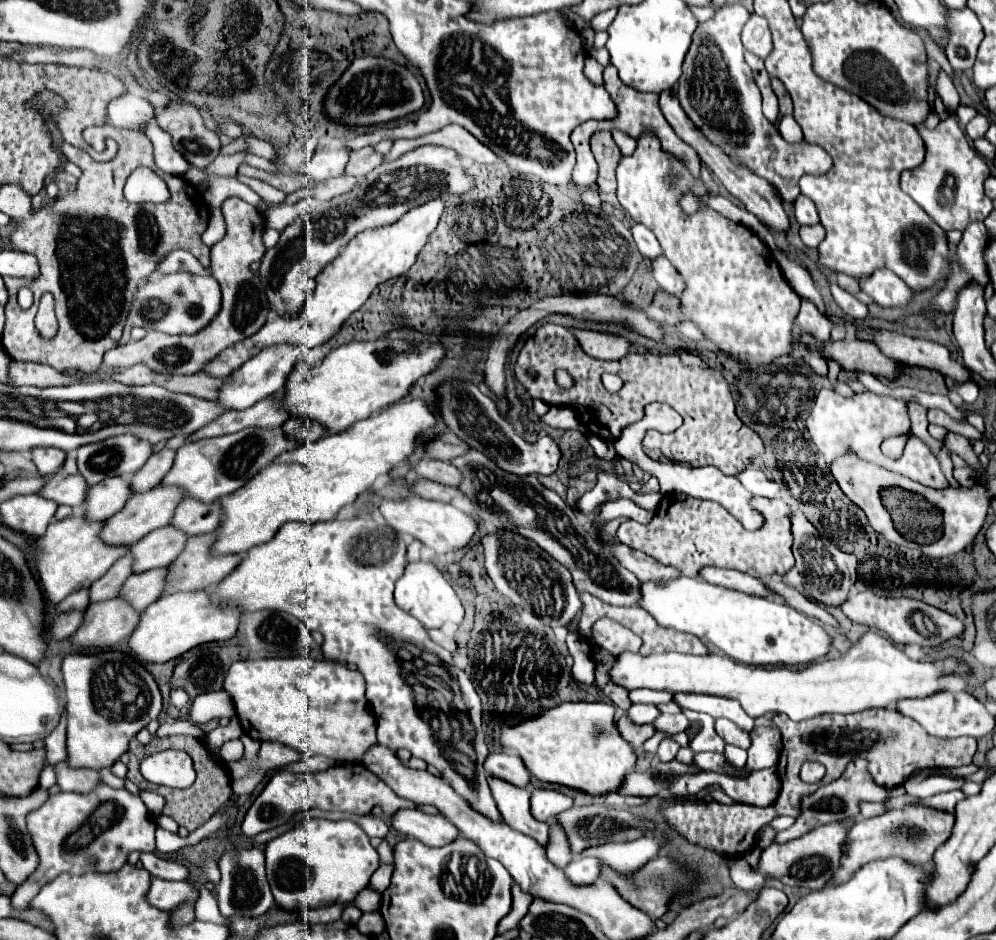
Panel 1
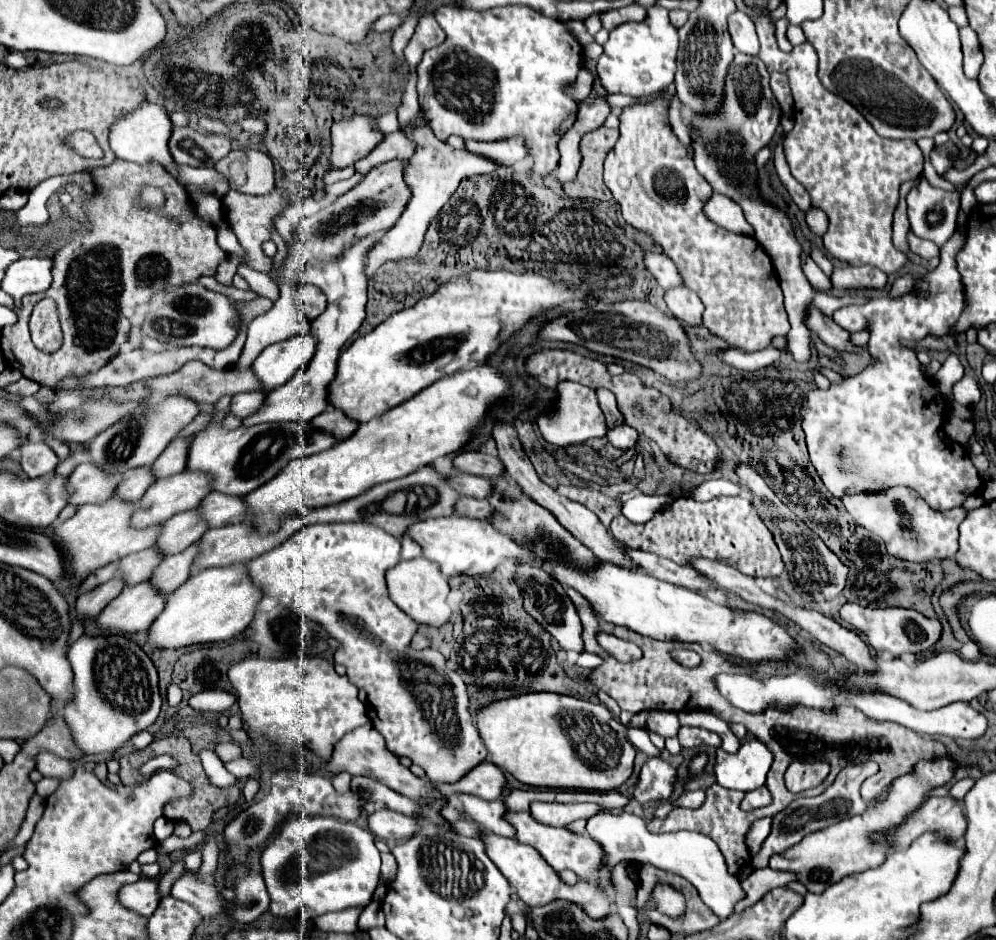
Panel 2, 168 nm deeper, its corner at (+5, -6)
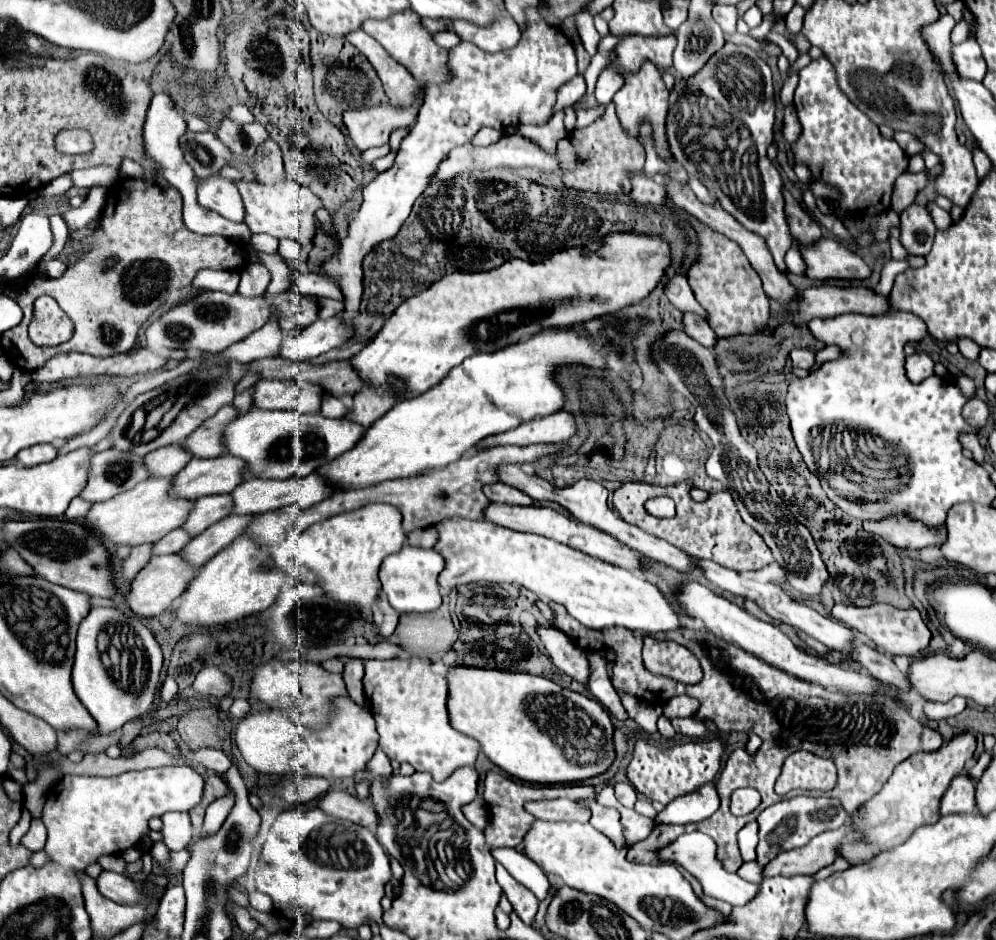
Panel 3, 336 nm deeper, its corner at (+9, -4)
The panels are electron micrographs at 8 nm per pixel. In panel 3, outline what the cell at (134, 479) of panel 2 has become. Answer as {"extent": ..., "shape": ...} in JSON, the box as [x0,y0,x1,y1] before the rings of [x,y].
{"extent":[144,444,192,478],"shape":[[[172,444],[168,448],[158,448],[150,454],[144,456],[144,466],[148,468],[150,476],[156,478],[172,478],[176,476],[176,472],[180,472],[180,468],[184,468],[184,464],[188,464],[192,456],[188,456],[188,452],[184,452],[184,448],[180,448],[178,444]]]}

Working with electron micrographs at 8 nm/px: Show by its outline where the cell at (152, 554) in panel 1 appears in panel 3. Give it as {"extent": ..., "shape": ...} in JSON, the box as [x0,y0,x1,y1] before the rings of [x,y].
{"extent":[182,494,232,538],"shape":[[[228,494],[198,498],[194,502],[186,522],[182,524],[182,530],[186,530],[194,538],[194,536],[202,534],[208,526],[226,518],[230,512],[232,512],[232,500]]]}

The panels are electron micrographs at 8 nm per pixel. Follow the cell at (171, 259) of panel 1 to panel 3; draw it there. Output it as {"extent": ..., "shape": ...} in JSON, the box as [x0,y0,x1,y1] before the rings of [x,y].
{"extent":[238,264,270,298],"shape":[[[248,264],[244,268],[240,286],[238,286],[238,294],[246,296],[246,298],[254,298],[254,296],[264,296],[266,288],[270,284],[270,272],[264,264]]]}

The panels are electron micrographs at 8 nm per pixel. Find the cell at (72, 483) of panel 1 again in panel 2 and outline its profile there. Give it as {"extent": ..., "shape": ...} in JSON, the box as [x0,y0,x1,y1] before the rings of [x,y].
{"extent":[70,462,118,504],"shape":[[[82,462],[70,476],[70,486],[74,488],[74,492],[70,494],[70,504],[102,504],[106,500],[110,500],[112,496],[116,496],[116,486],[118,486],[118,476],[116,474],[104,474],[104,470],[100,470],[100,466],[96,466],[94,462]]]}

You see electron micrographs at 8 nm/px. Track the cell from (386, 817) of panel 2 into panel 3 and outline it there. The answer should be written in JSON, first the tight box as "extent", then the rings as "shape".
{"extent":[320,792,378,830],"shape":[[[328,792],[326,798],[320,802],[320,808],[330,816],[350,820],[364,828],[374,830],[378,826],[378,814],[370,800],[360,800],[346,792]]]}

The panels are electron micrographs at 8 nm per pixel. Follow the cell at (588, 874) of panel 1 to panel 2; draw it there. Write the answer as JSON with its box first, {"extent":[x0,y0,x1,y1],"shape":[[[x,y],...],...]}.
{"extent":[586,814,744,920],"shape":[[[596,814],[588,820],[586,830],[592,838],[598,838],[602,848],[608,854],[610,864],[640,860],[654,864],[662,870],[672,870],[692,882],[702,898],[702,902],[716,914],[720,920],[726,920],[740,898],[744,898],[744,890],[740,880],[728,872],[724,856],[716,842],[700,832],[672,832],[672,834],[652,834],[646,828],[646,822],[634,814]]]}

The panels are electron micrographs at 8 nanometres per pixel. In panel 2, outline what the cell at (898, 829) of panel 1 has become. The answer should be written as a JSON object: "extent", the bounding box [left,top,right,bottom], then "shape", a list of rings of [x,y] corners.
{"extent":[890,796,966,848],"shape":[[[932,796],[924,802],[922,808],[918,808],[912,818],[904,822],[896,832],[890,834],[892,848],[906,848],[914,838],[918,838],[924,832],[944,832],[948,840],[962,838],[966,834],[966,816],[958,800],[952,796]]]}

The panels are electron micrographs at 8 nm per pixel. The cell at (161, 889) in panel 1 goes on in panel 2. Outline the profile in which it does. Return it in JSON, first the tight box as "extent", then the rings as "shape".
{"extent":[118,878,160,918],"shape":[[[140,878],[138,882],[124,884],[118,890],[118,902],[124,908],[134,910],[136,914],[150,918],[152,912],[158,908],[158,902],[160,902],[158,882],[156,880],[148,880],[148,878]]]}

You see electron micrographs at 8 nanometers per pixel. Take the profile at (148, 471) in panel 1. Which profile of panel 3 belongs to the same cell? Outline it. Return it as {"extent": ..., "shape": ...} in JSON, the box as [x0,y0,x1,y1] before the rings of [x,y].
{"extent":[180,406,236,458],"shape":[[[234,406],[220,408],[212,418],[204,420],[180,446],[192,454],[192,458],[216,458],[222,454],[220,432],[228,420],[236,418]]]}

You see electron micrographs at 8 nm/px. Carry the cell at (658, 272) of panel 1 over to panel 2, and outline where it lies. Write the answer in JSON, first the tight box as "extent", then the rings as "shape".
{"extent":[664,288,704,326],"shape":[[[670,288],[670,290],[666,290],[664,300],[666,300],[670,312],[678,320],[682,320],[690,326],[702,324],[704,304],[700,302],[700,298],[690,288]]]}

